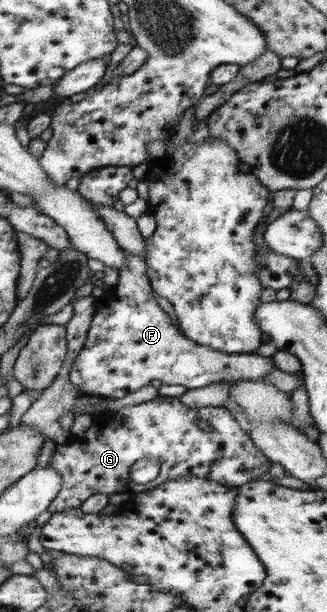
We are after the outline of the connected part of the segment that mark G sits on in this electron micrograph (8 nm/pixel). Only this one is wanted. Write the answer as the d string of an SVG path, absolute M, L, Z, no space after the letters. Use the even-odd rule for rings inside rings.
M160 396L142 405L124 406L117 412L103 411L92 419L94 427L90 432L71 435L67 444L56 444L52 452L47 466L58 472L62 487L47 508L50 514L78 508L97 493L144 492L180 476L196 476L236 487L257 480L259 476L268 478L271 462L226 408L189 408L179 398ZM199 420L208 423L208 432L198 427ZM138 460L152 460L160 466L158 477L146 486L130 479L130 466Z

